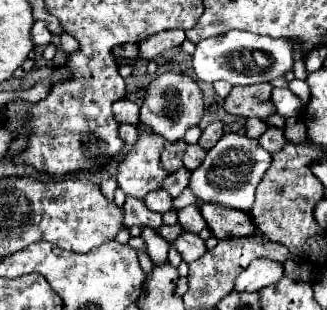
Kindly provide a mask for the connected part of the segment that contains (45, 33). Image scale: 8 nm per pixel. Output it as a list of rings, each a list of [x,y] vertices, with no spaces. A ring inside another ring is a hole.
[[[34,22],[32,30],[30,30],[30,38],[34,42],[34,46],[46,46],[50,42],[50,30],[46,28],[44,22]]]

